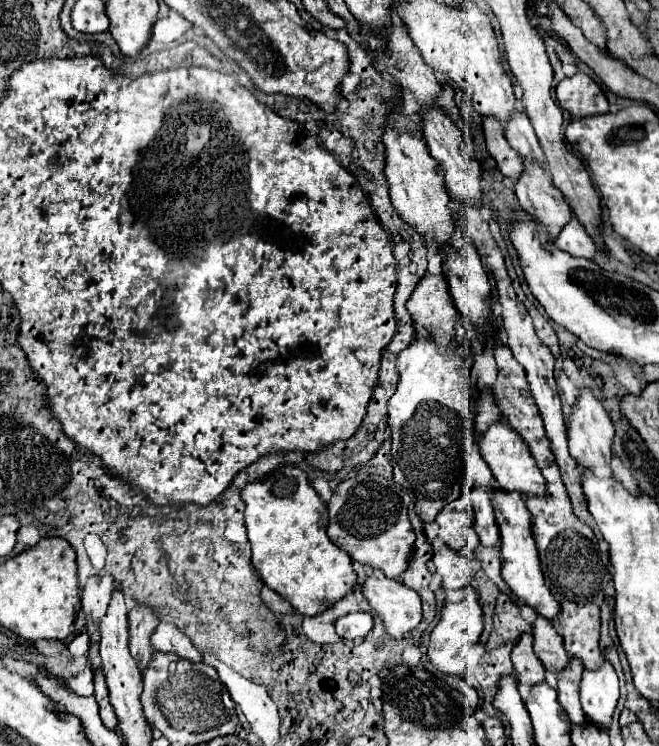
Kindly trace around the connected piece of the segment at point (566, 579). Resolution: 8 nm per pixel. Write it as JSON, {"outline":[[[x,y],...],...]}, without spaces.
{"outline":[[[552,464],[544,468],[542,474],[546,478],[546,492],[542,498],[538,496],[526,498],[526,506],[534,516],[534,538],[540,552],[544,580],[552,596],[560,604],[558,622],[562,626],[564,648],[568,656],[580,658],[586,668],[594,670],[604,660],[598,648],[598,636],[600,636],[600,604],[606,598],[604,590],[608,588],[610,578],[608,570],[610,558],[606,550],[600,550],[594,532],[574,516],[572,502],[566,494],[558,466]]]}

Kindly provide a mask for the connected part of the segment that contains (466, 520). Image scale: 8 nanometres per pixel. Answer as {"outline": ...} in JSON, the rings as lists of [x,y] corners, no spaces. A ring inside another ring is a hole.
{"outline":[[[442,510],[438,516],[436,516],[436,522],[440,526],[438,530],[438,536],[454,550],[460,550],[464,546],[464,534],[462,530],[466,526],[472,524],[472,514],[470,512],[460,512],[460,510]]]}

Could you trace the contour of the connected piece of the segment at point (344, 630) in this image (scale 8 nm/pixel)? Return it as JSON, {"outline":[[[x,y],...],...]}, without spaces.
{"outline":[[[352,612],[336,620],[336,632],[344,640],[364,638],[372,630],[372,614],[370,612]]]}

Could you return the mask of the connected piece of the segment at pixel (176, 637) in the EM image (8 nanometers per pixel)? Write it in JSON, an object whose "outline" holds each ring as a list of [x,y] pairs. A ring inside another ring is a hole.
{"outline":[[[160,622],[156,626],[156,630],[152,632],[150,642],[152,642],[154,650],[176,652],[180,658],[186,658],[186,660],[192,660],[192,662],[202,660],[202,654],[194,648],[190,638],[178,626],[174,626],[170,622]]]}

